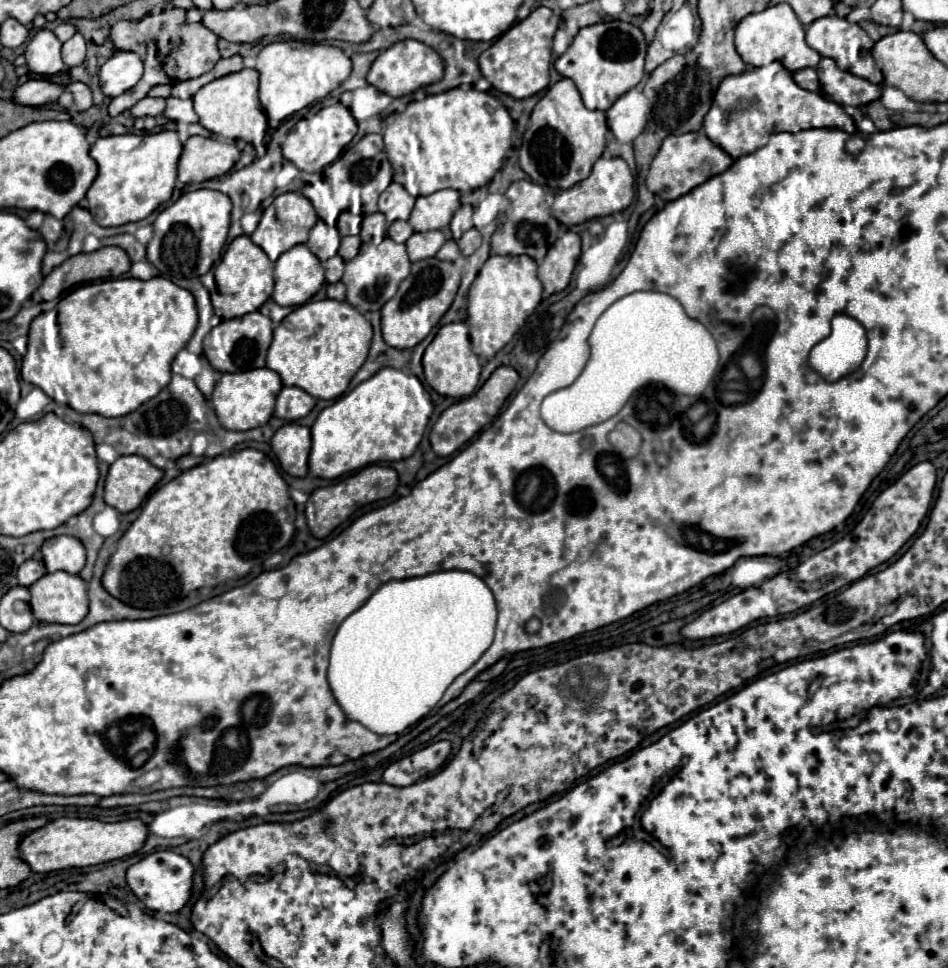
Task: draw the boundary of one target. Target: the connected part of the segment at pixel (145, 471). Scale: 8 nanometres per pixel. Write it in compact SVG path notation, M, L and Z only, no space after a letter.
M120 456L108 470L104 502L120 512L132 512L158 484L164 472L142 456Z

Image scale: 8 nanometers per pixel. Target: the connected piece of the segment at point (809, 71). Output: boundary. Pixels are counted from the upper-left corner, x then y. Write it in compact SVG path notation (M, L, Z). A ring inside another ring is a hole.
M804 68L804 70L794 72L794 80L804 90L810 90L810 92L818 92L820 90L820 82L818 82L818 76L816 76L814 68Z

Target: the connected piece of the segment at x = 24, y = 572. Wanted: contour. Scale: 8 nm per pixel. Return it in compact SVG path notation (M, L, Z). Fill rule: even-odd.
M32 558L32 560L26 560L26 562L18 568L16 578L18 578L18 584L20 584L20 586L30 588L30 586L32 586L36 580L40 580L44 574L46 574L44 562Z

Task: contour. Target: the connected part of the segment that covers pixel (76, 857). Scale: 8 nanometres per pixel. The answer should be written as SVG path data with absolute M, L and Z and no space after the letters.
M58 818L28 834L20 844L20 856L34 872L54 872L64 868L84 868L112 862L138 852L148 838L148 826L140 818L104 824L100 820Z

